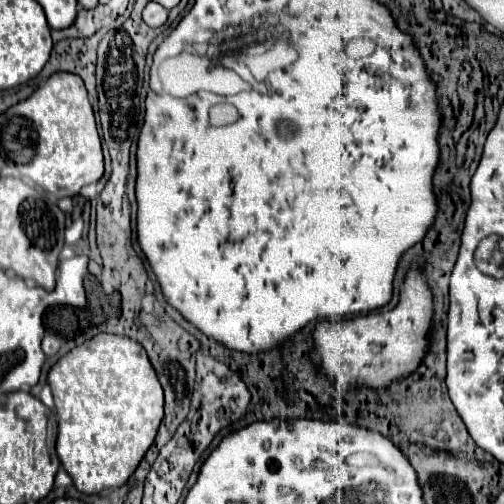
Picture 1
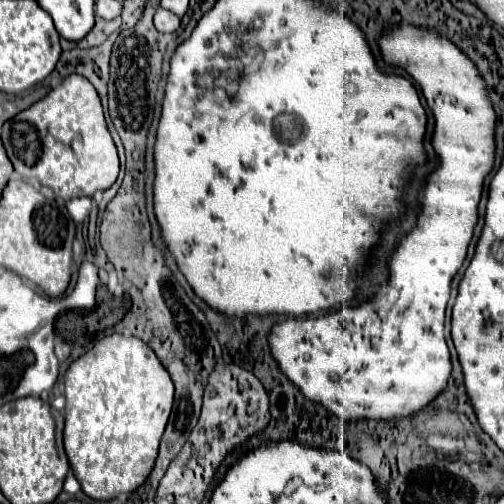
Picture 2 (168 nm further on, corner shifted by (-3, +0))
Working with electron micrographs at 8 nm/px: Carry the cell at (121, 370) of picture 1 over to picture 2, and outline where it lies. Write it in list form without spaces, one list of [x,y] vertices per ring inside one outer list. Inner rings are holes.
[[[108,335],[92,351],[78,357],[64,375],[66,385],[66,427],[64,427],[64,447],[70,467],[82,485],[82,491],[96,501],[110,501],[120,493],[136,491],[150,475],[154,461],[158,457],[160,437],[168,423],[174,383],[156,357],[156,353],[138,337]]]

